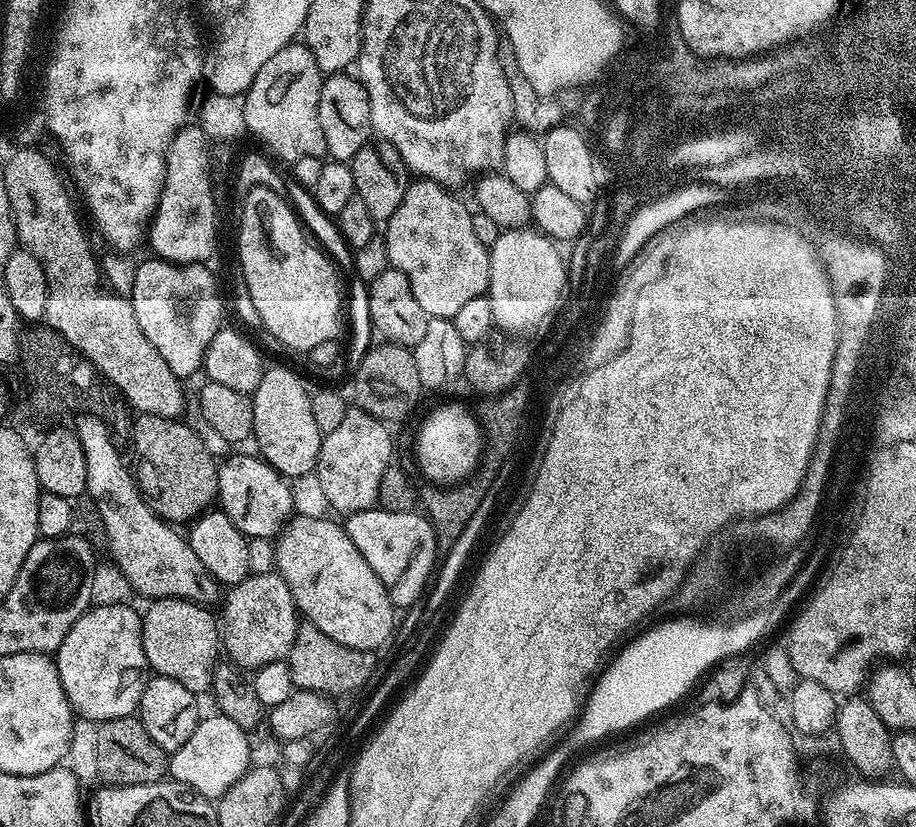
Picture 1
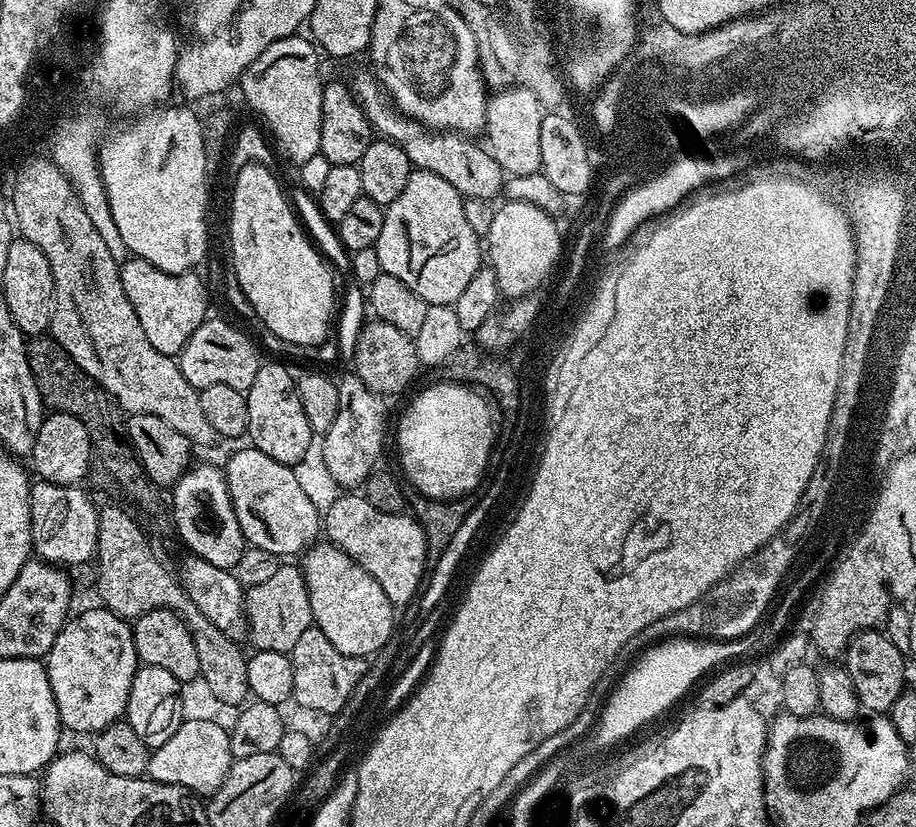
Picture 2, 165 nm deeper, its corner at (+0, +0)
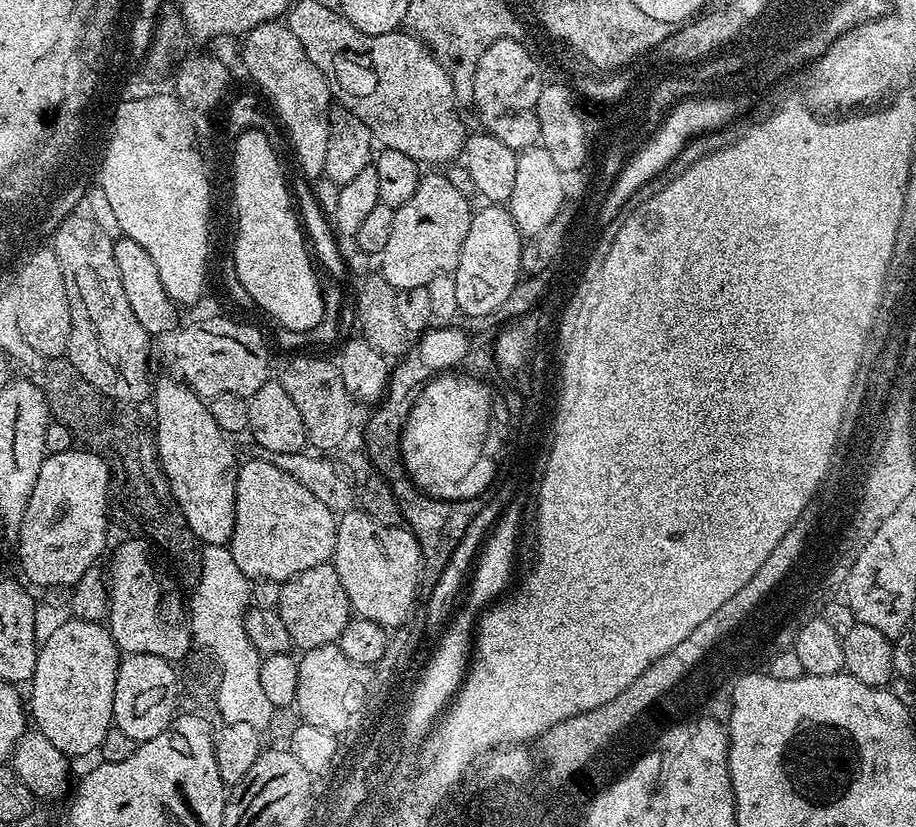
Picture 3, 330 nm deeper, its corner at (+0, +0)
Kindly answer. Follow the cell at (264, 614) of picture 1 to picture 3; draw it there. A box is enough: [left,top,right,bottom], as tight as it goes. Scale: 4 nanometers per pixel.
[278,562,354,650]

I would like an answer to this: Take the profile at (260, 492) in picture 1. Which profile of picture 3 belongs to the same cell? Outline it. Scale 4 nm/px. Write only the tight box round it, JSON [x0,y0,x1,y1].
[230,459,336,582]

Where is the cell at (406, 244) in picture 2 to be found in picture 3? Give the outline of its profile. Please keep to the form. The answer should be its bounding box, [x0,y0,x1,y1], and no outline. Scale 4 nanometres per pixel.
[378,170,474,290]

